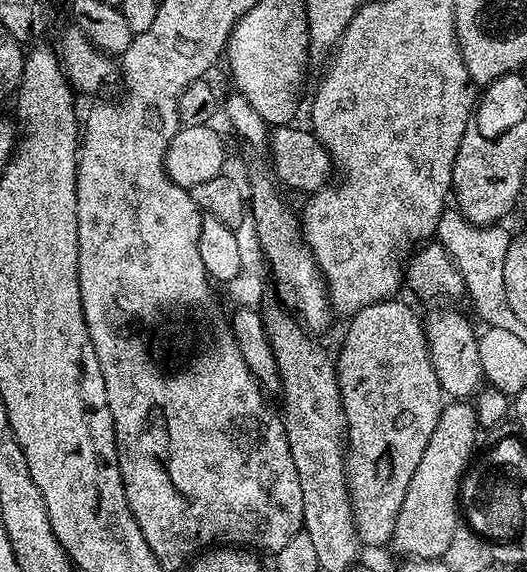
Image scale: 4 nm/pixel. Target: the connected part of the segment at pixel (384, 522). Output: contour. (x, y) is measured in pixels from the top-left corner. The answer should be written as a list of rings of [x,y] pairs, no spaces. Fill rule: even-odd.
[[[399,300],[388,302],[377,302],[360,312],[356,312],[349,319],[346,326],[346,335],[342,338],[342,347],[336,354],[336,373],[338,375],[338,392],[342,397],[342,411],[346,417],[346,436],[348,443],[346,452],[346,472],[348,475],[348,485],[350,488],[350,503],[354,513],[354,526],[358,529],[359,543],[370,546],[382,546],[391,541],[396,528],[396,520],[400,516],[400,504],[404,504],[404,492],[408,492],[408,484],[412,481],[412,476],[416,472],[416,464],[420,464],[420,456],[424,456],[424,448],[428,448],[428,440],[436,432],[436,424],[442,415],[444,405],[444,395],[440,388],[440,380],[436,378],[436,368],[432,368],[430,359],[430,349],[426,343],[426,328],[421,317],[414,315],[414,310],[410,306],[405,306]]]

